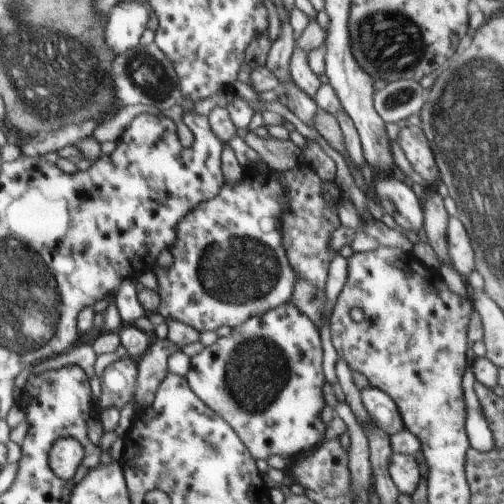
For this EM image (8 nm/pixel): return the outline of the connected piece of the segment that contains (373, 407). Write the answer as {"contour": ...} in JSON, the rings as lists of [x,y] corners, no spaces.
{"contour":[[[376,387],[365,388],[361,392],[361,401],[371,420],[390,437],[405,428],[394,399]]]}

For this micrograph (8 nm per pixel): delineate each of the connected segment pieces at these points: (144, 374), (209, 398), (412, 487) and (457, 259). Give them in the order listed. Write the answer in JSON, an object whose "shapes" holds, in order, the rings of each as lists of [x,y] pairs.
{"shapes":[[[[157,339],[154,344],[136,361],[137,385],[134,397],[138,403],[137,409],[150,406],[155,399],[157,388],[169,373],[168,359],[172,353],[181,351],[182,347],[172,341]]],[[[288,301],[265,312],[262,316],[249,318],[244,324],[233,328],[232,333],[228,337],[220,337],[214,345],[205,346],[200,353],[191,358],[191,369],[185,377],[194,394],[197,394],[198,398],[202,399],[202,402],[205,402],[216,414],[225,419],[240,437],[240,440],[246,445],[246,448],[255,460],[267,461],[274,454],[280,454],[284,459],[290,458],[290,456],[294,456],[298,452],[306,452],[306,450],[310,449],[314,450],[320,442],[324,442],[328,430],[320,418],[320,413],[326,405],[323,388],[328,379],[325,377],[322,369],[322,343],[320,341],[319,330],[304,313],[301,313],[292,302]]],[[[392,453],[389,473],[402,494],[410,495],[416,490],[421,479],[418,456]]],[[[449,218],[447,228],[449,255],[452,266],[463,276],[468,276],[477,268],[475,263],[475,250],[470,243],[470,237],[466,233],[465,226],[458,218]]]]}

